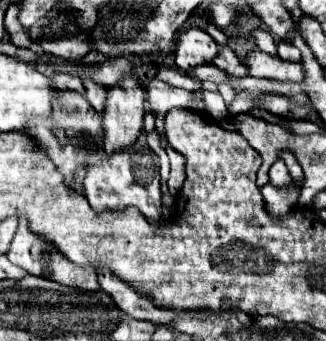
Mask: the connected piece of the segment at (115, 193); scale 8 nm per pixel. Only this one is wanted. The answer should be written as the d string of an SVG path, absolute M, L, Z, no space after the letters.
M87 144L87 150L89 150L87 158L89 172L83 186L93 210L105 212L105 210L137 208L151 226L159 228L165 224L161 190L159 190L159 158L151 150L135 146L131 152L125 150L125 154L119 154L117 158L105 158L91 144Z

